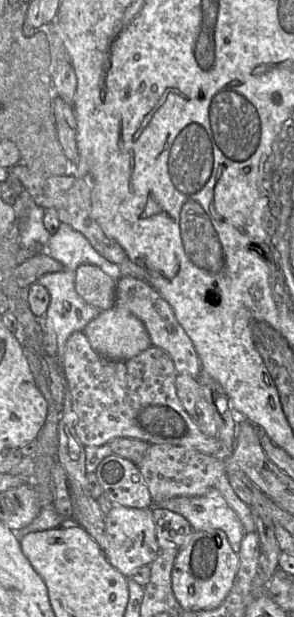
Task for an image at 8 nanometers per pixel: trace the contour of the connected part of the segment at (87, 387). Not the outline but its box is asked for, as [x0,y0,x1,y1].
[63,332,220,456]

